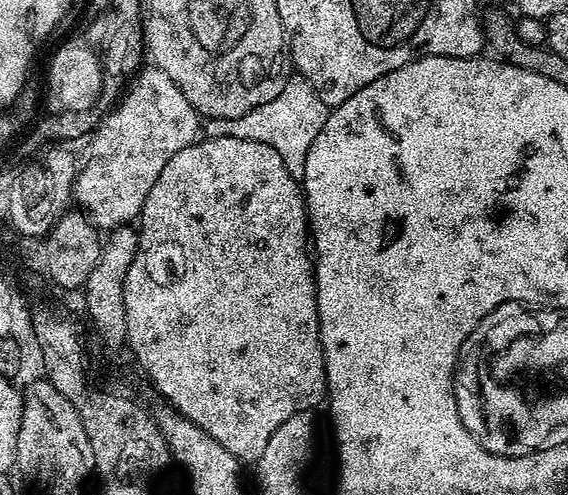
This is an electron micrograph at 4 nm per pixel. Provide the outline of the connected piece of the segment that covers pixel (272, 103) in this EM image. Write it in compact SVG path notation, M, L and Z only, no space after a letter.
M292 75L285 83L285 87L281 87L281 95L277 95L277 99L269 99L269 103L261 103L261 107L237 119L208 120L205 133L207 137L232 137L269 143L269 147L273 147L273 151L281 155L285 167L289 167L289 175L299 179L305 171L305 159L309 155L309 147L313 147L313 139L317 139L321 127L325 127L328 112L329 106L321 103L315 88L304 77Z

